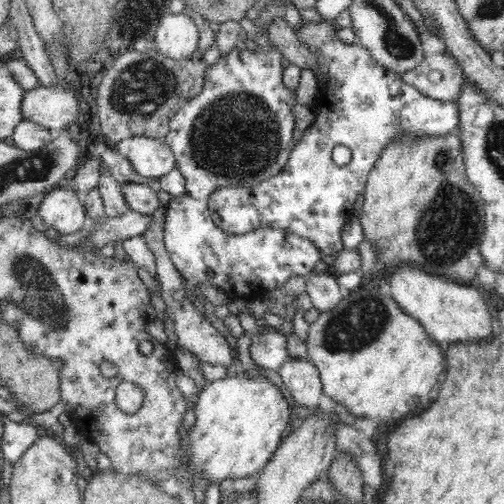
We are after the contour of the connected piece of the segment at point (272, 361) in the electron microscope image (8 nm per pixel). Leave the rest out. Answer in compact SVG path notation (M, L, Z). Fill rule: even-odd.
M271 327L252 338L250 345L251 358L260 368L278 371L291 358L288 352L286 334L278 328Z

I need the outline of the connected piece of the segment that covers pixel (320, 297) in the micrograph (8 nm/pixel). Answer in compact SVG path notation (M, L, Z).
M312 270L307 276L306 290L314 308L320 313L332 310L343 299L345 291L338 286L336 276L332 272L316 272Z

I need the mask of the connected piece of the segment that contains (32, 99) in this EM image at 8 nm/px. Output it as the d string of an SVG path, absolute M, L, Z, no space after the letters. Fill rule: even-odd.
M62 84L25 91L22 98L22 122L36 122L47 130L68 129L78 120L79 91Z

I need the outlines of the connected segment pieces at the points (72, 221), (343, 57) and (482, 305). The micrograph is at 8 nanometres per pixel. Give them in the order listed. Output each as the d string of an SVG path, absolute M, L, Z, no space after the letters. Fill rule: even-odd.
M58 187L45 194L40 202L38 215L44 223L48 223L48 227L52 226L60 234L72 234L84 226L86 207L78 191Z
M307 22L296 35L316 56L321 74L316 74L321 88L326 85L328 112L318 112L316 124L306 128L303 136L294 145L286 166L280 174L270 176L255 186L226 186L210 196L209 212L215 225L228 234L243 235L258 228L290 231L311 240L322 253L321 260L329 268L334 267L338 252L344 250L342 228L353 217L354 204L364 194L366 182L382 151L400 135L410 137L437 137L448 134L460 125L460 112L456 99L442 101L426 96L416 87L402 80L401 73L388 70L374 60L374 56L358 42L344 44L337 37L331 22ZM334 146L347 146L351 150L351 161L342 166L334 163Z
M400 264L388 276L392 299L404 309L404 313L418 319L426 333L440 346L470 341L485 343L491 339L492 317L480 288L449 280L442 275L432 275L409 264Z

